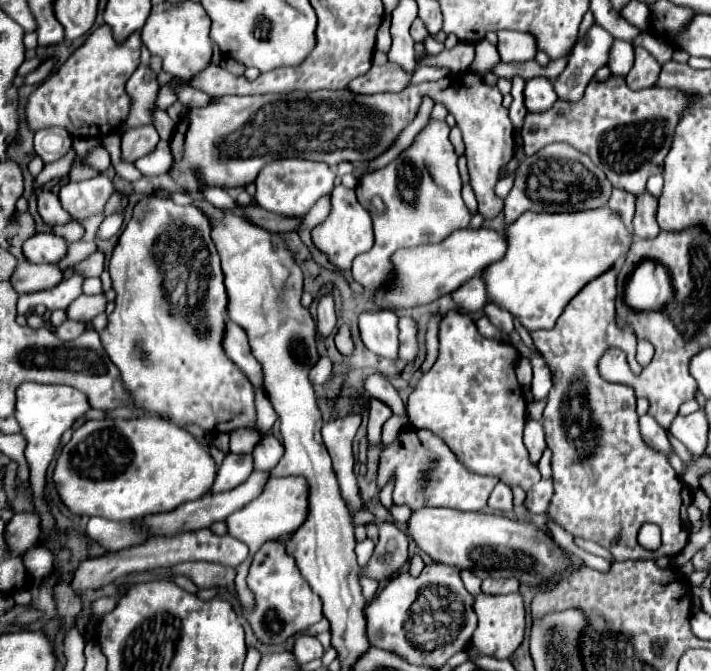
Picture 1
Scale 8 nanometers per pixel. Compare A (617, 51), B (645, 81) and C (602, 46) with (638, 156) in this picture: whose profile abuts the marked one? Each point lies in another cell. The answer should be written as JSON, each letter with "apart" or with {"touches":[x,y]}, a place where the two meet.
{"A":{"touches":[617,75]},"B":{"touches":[634,89]},"C":{"touches":[581,96]}}

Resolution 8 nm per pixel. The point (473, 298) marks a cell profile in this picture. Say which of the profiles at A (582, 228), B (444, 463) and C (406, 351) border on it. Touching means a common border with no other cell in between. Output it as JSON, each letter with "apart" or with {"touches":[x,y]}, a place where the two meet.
{"A":{"touches":[485,288]},"B":"apart","C":"apart"}

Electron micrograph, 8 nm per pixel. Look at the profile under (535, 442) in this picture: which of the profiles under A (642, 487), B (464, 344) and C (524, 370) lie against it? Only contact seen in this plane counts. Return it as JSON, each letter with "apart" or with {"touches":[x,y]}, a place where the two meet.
{"A":{"touches":[544,433]},"B":{"touches":[525,444]},"C":"apart"}

